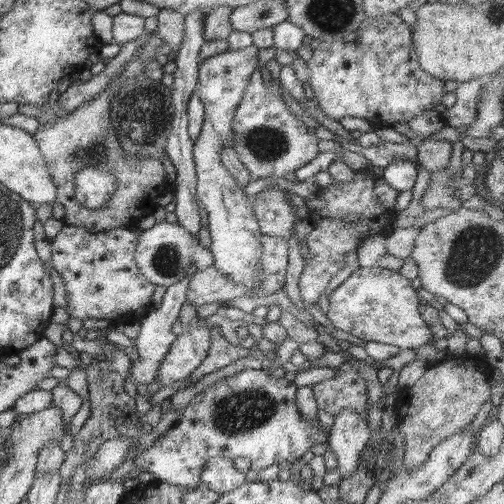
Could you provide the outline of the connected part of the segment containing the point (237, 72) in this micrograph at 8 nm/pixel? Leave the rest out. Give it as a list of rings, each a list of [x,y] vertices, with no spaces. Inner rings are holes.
[[[254,45],[242,50],[229,50],[224,54],[202,60],[199,64],[198,83],[195,88],[197,97],[204,103],[205,117],[201,126],[201,133],[193,141],[193,159],[197,174],[196,198],[199,204],[208,212],[208,232],[210,232],[210,252],[214,257],[214,267],[236,285],[242,285],[246,289],[258,289],[262,280],[256,276],[260,269],[259,260],[263,253],[261,238],[263,230],[260,228],[258,219],[254,214],[253,201],[244,193],[243,188],[237,183],[231,172],[221,161],[221,152],[227,146],[233,144],[233,116],[237,106],[242,100],[246,87],[250,83],[250,77],[259,70],[258,50]]]

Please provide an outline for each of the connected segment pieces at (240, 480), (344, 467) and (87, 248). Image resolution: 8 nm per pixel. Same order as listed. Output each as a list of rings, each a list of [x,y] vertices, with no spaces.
[[[228,458],[210,459],[201,472],[201,482],[209,484],[220,495],[240,488],[247,481],[246,473],[236,469],[232,459]]]
[[[342,409],[334,418],[328,444],[336,455],[337,470],[345,478],[356,472],[363,448],[373,434],[367,421],[352,409]]]
[[[64,225],[50,244],[51,266],[64,281],[68,302],[65,309],[70,317],[81,321],[104,319],[114,324],[117,318],[140,322],[150,312],[157,287],[146,280],[135,264],[137,235],[132,228],[94,233],[78,225]]]

